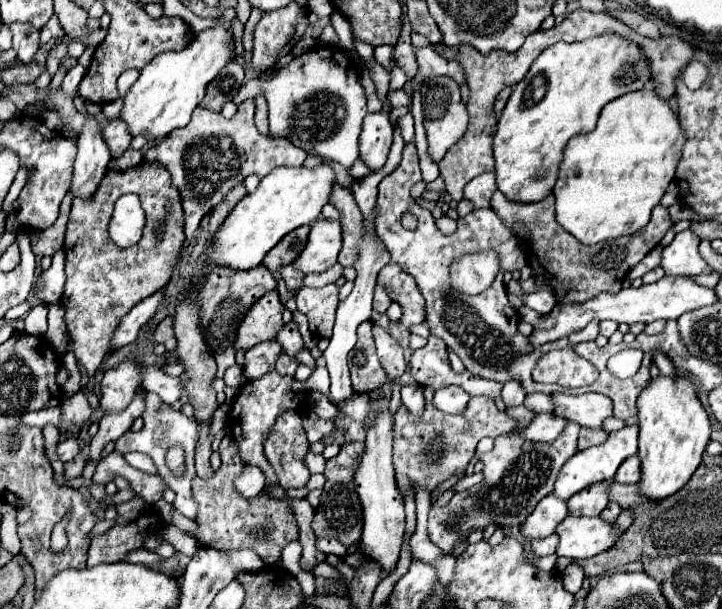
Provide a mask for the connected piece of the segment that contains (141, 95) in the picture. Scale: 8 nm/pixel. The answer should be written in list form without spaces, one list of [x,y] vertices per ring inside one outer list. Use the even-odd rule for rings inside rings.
[[[227,7],[215,17],[215,25],[193,33],[193,39],[183,51],[167,51],[155,57],[151,65],[141,69],[139,79],[133,83],[125,97],[125,107],[121,111],[121,119],[129,125],[131,135],[147,133],[149,141],[163,139],[173,129],[187,125],[193,109],[205,97],[207,85],[221,73],[221,69],[233,61],[237,61],[237,39],[233,33],[233,21],[237,19],[237,11]]]

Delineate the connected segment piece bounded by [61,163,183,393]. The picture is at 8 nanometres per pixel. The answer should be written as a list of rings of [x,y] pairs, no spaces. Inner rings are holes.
[[[143,163],[127,171],[109,169],[101,179],[97,191],[89,199],[73,199],[63,245],[63,251],[67,255],[67,283],[61,303],[65,307],[65,323],[71,339],[69,351],[73,351],[77,361],[81,361],[81,367],[85,367],[89,375],[87,388],[90,392],[93,393],[95,373],[109,351],[111,339],[121,319],[133,309],[133,305],[169,283],[181,245],[183,209],[179,191],[171,185],[169,173],[159,165]],[[125,193],[139,195],[147,223],[141,241],[133,247],[121,249],[109,239],[107,225],[115,201]]]

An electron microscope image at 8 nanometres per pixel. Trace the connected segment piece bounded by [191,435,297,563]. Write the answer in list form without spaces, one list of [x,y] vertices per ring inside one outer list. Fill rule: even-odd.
[[[229,435],[223,437],[219,445],[221,453],[221,467],[215,471],[215,477],[211,481],[193,479],[191,481],[193,497],[199,503],[199,513],[195,517],[197,533],[195,539],[203,547],[213,549],[253,549],[265,563],[279,561],[281,549],[297,539],[295,533],[295,515],[291,513],[291,507],[287,501],[275,501],[271,497],[257,495],[253,499],[243,499],[233,489],[233,479],[243,469],[243,459],[239,457],[235,441],[231,441]]]

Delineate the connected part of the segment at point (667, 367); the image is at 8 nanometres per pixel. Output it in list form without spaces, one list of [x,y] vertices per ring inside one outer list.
[[[653,351],[653,361],[657,363],[661,375],[669,375],[669,377],[675,377],[677,375],[675,369],[673,369],[673,365],[671,365],[671,361],[661,351]]]

